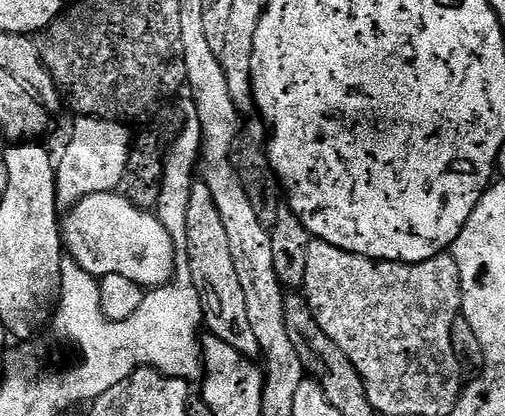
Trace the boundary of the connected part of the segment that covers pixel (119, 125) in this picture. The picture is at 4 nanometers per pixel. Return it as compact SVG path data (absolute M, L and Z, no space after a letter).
M77 118L75 120L76 124L72 127L72 136L68 139L68 144L64 147L64 152L61 155L58 155L58 162L56 163L56 201L57 204L61 208L70 209L72 206L79 201L79 199L84 199L87 195L94 195L96 193L106 193L107 191L115 192L117 190L116 187L120 183L120 175L125 176L128 171L128 154L132 151L132 145L134 142L133 132L128 132L129 129L123 122L116 122L114 120L100 120L100 119L92 119L92 118Z

